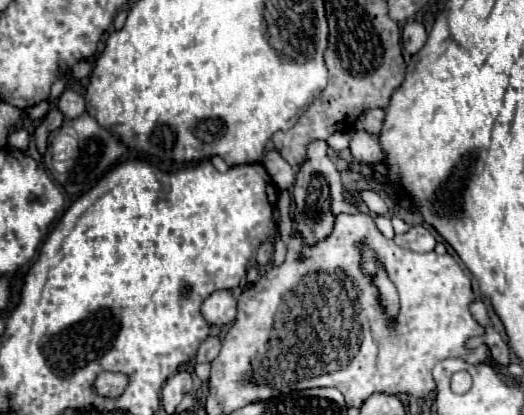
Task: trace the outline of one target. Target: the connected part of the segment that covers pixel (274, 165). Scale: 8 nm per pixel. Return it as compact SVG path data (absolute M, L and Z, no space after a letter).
M266 152L264 166L280 190L288 190L294 184L294 168L276 152Z

